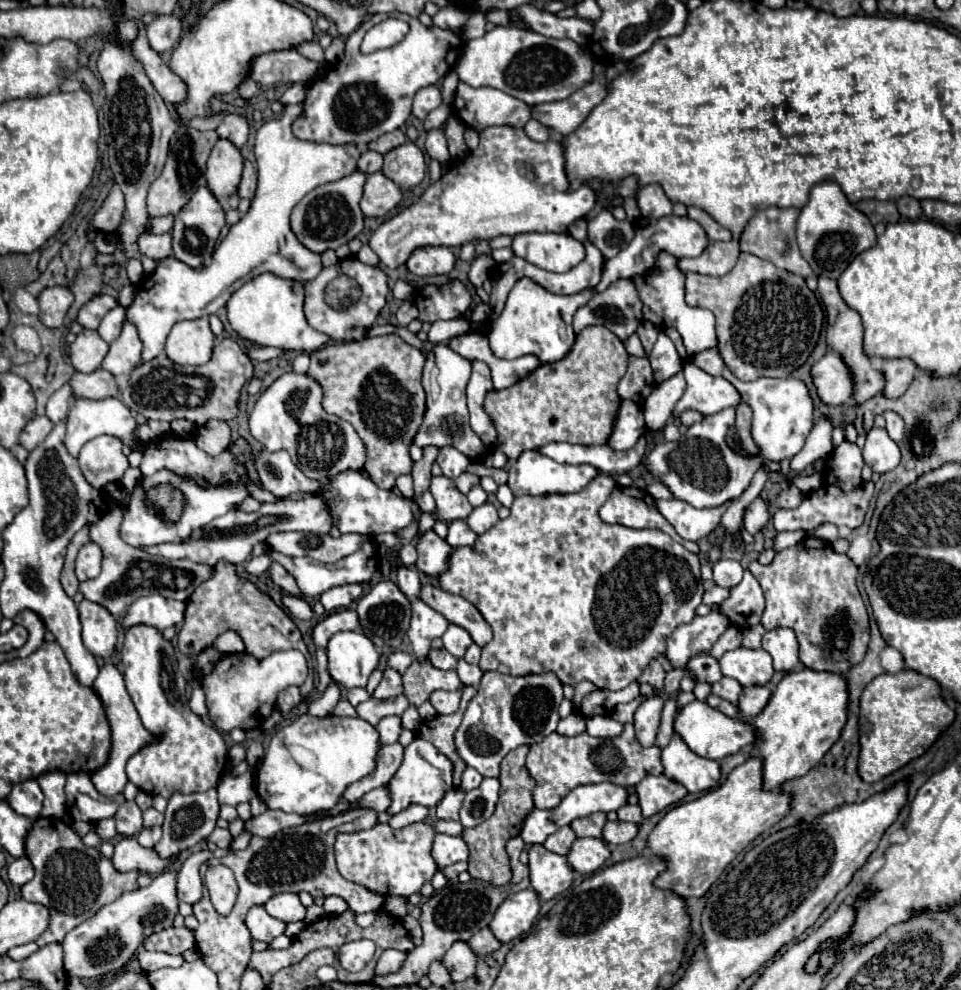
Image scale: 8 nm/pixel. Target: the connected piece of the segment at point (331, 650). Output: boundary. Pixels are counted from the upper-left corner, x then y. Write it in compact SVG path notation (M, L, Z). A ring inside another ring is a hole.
M339 632L327 646L329 674L341 688L365 688L371 672L379 664L379 652L361 632Z

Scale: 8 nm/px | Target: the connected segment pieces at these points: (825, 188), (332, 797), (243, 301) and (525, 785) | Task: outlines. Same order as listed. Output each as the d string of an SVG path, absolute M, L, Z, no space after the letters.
M819 182L811 188L809 202L797 218L797 244L815 276L837 280L855 256L875 246L875 230L869 218L847 200L837 182Z
M303 714L299 716L293 724L281 728L269 742L269 748L267 748L267 760L263 756L263 762L257 770L257 792L259 792L259 798L267 804L267 808L273 808L273 810L283 810L283 812L295 812L295 814L313 814L317 810L327 810L331 806L337 804L337 800L341 798L341 794L345 792L345 788L361 778L365 778L367 774L371 774L375 770L375 762L377 762L377 756L379 756L379 748L381 748L381 738L379 738L379 732L375 730L375 726L371 726L369 722L361 720L361 718L339 718L339 716L325 716L325 718L315 718L315 716L309 716L309 714Z
M261 274L243 284L227 302L231 328L257 346L277 346L283 350L313 352L329 342L327 334L313 330L303 312L303 284L275 274Z
M519 746L517 750L513 750L511 754L507 754L503 758L501 776L499 776L501 796L499 796L495 814L487 822L483 822L475 828L463 830L463 840L469 846L469 874L471 874L471 878L479 878L479 880L489 882L493 886L505 886L511 880L511 866L509 866L505 844L509 838L521 834L527 814L535 808L533 806L535 780L531 778L529 770L525 768L527 752L529 752L529 746Z

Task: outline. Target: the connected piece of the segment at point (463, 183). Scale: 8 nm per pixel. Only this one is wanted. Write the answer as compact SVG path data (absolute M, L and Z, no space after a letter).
M491 126L481 132L479 148L473 150L467 160L451 164L455 168L431 184L417 202L413 202L403 212L395 214L383 222L371 236L369 246L379 256L379 262L387 268L397 268L407 262L409 254L421 246L461 246L473 240L491 240L501 234L517 236L523 232L567 232L569 224L589 214L599 194L583 182L579 188L569 188L569 178L565 170L565 146L563 142L533 142L521 128L513 126Z

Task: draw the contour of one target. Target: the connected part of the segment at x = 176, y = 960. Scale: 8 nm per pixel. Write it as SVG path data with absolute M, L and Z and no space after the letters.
M143 948L137 950L137 960L139 960L139 964L145 972L159 970L163 966L175 968L175 966L183 964L183 956L171 956L171 954L165 954L165 952L149 952L149 950L143 950Z

